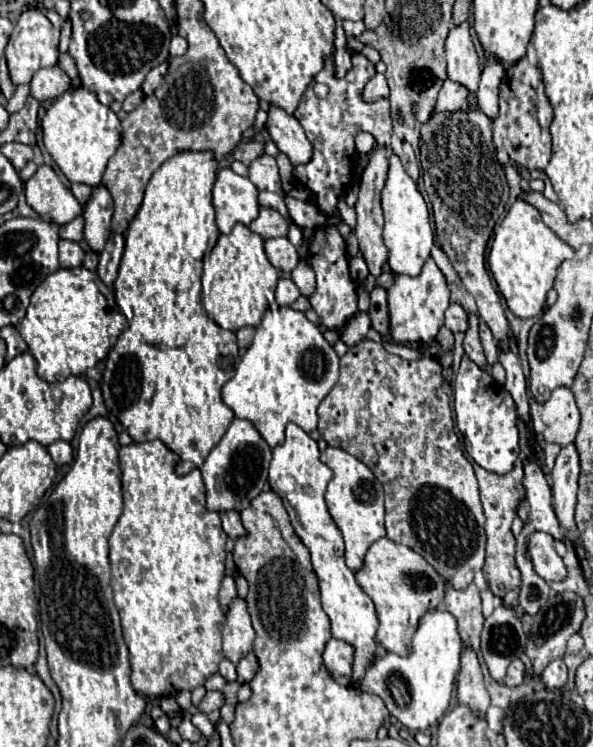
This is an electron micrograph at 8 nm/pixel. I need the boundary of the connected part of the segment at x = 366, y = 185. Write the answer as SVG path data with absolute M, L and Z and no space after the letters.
M375 147L375 151L369 153L369 165L363 171L361 177L361 189L359 189L359 199L355 205L357 211L357 225L355 225L355 235L359 241L359 251L363 253L363 259L369 267L369 273L377 279L381 275L381 267L387 263L387 247L381 237L381 185L385 185L385 169L389 167L389 147Z

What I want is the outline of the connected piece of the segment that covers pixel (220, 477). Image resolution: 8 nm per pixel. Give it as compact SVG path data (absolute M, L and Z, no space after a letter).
M235 419L223 439L207 455L201 475L207 493L207 509L211 511L241 511L253 497L257 497L267 483L267 469L271 461L271 447L259 435L255 425L247 419Z

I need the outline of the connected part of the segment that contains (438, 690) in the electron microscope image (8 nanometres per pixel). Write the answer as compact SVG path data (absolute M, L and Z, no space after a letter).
M429 609L417 623L411 641L411 653L399 657L395 653L385 653L375 657L369 665L369 673L361 681L367 693L379 695L389 713L397 717L409 731L425 731L437 725L439 717L449 707L449 699L455 687L455 677L459 673L461 657L461 637L457 631L457 619L443 609Z

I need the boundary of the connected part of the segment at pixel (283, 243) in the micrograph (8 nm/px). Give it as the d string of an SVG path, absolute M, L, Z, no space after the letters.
M279 237L279 239L265 239L265 253L271 261L271 265L277 271L289 273L291 269L295 269L299 257L295 247L289 243L287 237Z

